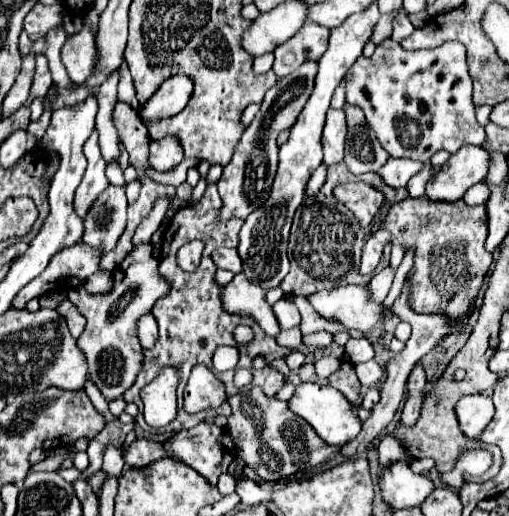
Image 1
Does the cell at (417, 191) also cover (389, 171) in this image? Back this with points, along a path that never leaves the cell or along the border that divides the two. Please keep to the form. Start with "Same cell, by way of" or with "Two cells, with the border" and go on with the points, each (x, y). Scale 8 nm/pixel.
Two cells, with the border (405, 188), (408, 181), (422, 170), (423, 164)

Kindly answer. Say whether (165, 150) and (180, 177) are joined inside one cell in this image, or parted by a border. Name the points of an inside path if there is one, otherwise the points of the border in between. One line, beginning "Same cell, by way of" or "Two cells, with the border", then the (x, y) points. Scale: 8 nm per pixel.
Two cells, with the border (151, 167), (159, 172), (170, 171), (170, 169), (173, 169), (176, 165), (179, 165), (185, 158)

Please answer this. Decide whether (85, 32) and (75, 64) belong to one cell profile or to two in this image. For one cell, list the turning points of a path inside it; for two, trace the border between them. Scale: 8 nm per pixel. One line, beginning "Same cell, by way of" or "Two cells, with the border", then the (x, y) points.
Same cell, by way of (82, 49)

